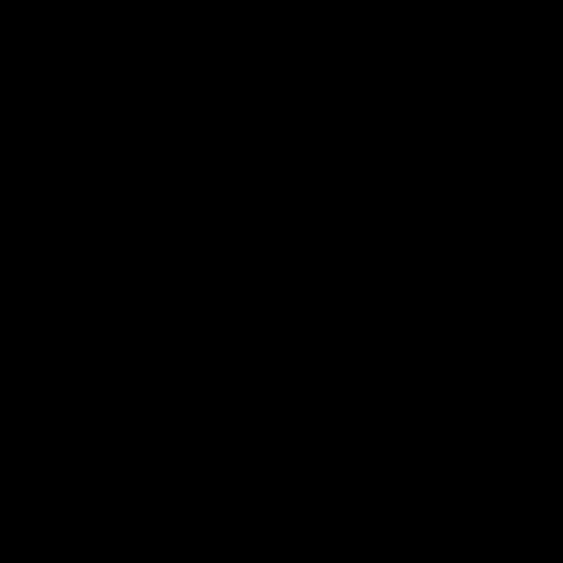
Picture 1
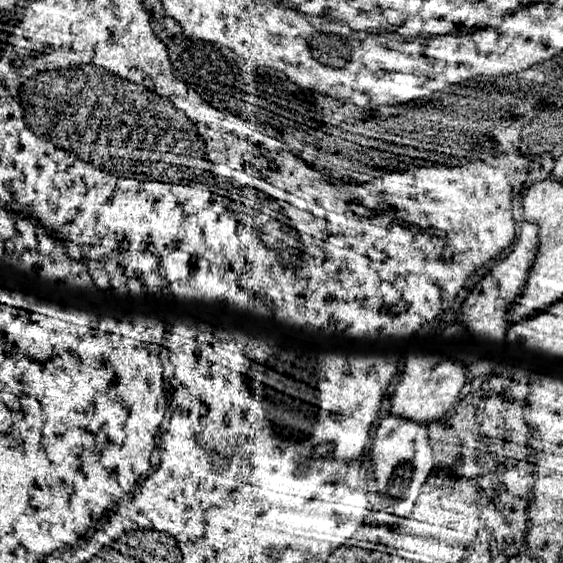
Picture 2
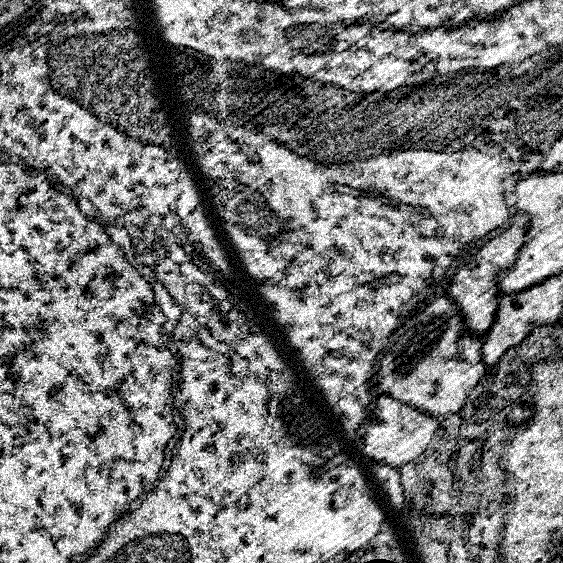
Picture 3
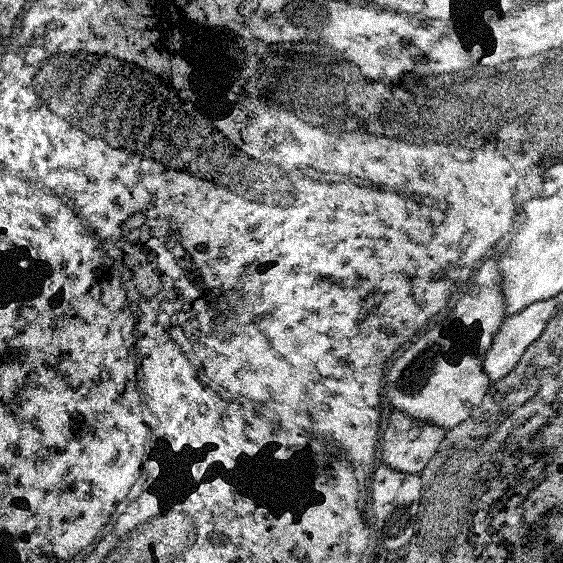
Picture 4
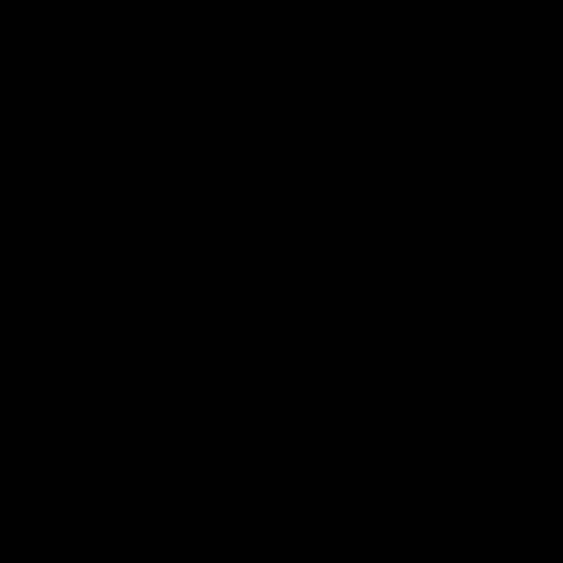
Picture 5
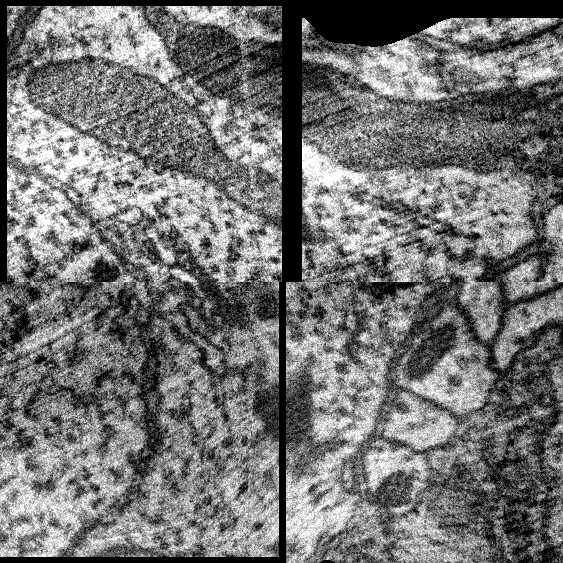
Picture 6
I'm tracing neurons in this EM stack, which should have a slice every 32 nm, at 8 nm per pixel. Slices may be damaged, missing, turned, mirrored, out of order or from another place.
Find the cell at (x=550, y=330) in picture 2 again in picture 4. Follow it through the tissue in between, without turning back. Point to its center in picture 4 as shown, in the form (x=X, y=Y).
(x=520, y=331)

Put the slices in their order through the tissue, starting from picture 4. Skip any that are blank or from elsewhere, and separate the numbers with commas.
4, 6, 3, 2

